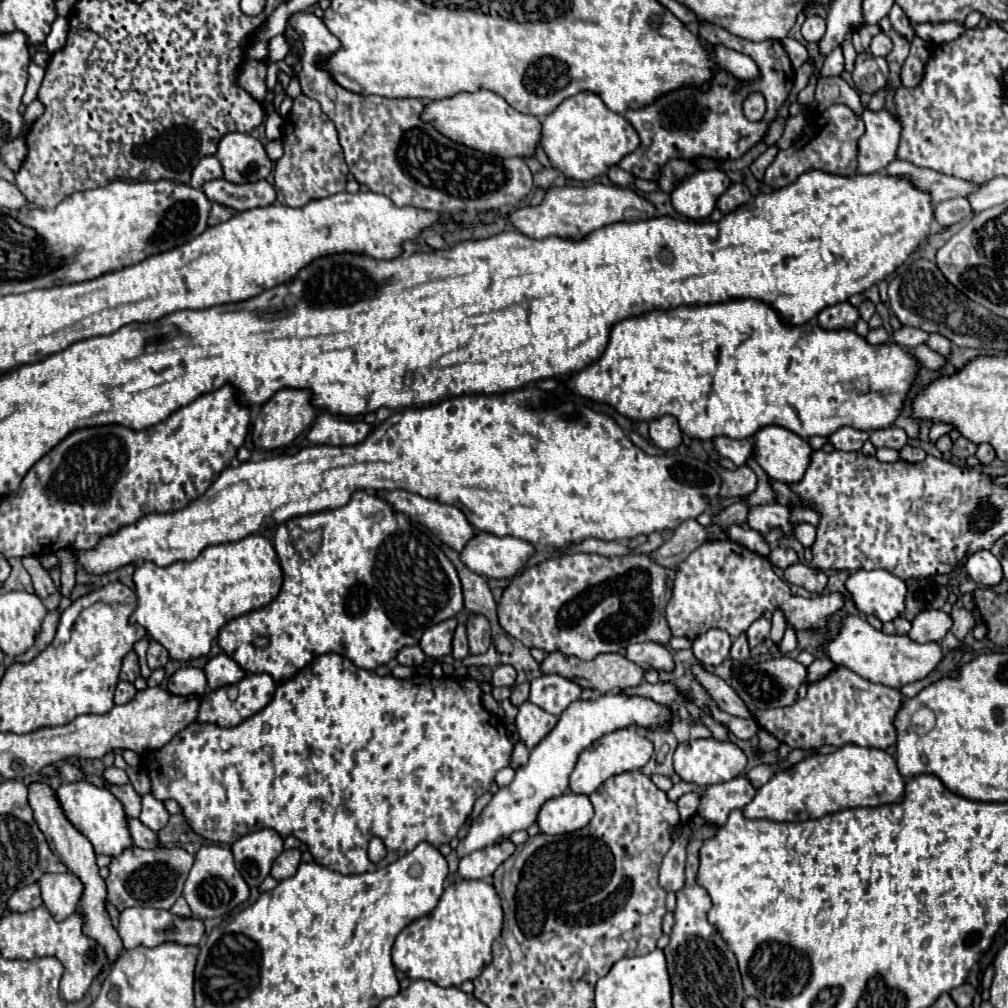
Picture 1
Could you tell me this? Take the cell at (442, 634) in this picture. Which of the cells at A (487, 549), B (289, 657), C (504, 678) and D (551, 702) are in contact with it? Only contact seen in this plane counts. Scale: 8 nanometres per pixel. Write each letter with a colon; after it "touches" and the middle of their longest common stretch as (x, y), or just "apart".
A: apart
B: touches (434, 624)
C: apart
D: apart

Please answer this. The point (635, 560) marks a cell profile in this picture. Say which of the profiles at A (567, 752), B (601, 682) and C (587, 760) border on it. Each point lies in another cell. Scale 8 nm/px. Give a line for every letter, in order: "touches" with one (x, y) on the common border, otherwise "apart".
A: apart
B: touches (582, 658)
C: apart

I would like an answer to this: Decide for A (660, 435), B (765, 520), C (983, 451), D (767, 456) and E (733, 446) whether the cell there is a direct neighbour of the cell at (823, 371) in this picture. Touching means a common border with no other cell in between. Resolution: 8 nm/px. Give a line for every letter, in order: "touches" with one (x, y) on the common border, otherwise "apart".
A: touches (673, 416)
B: apart
C: apart
D: touches (783, 428)
E: touches (730, 437)

